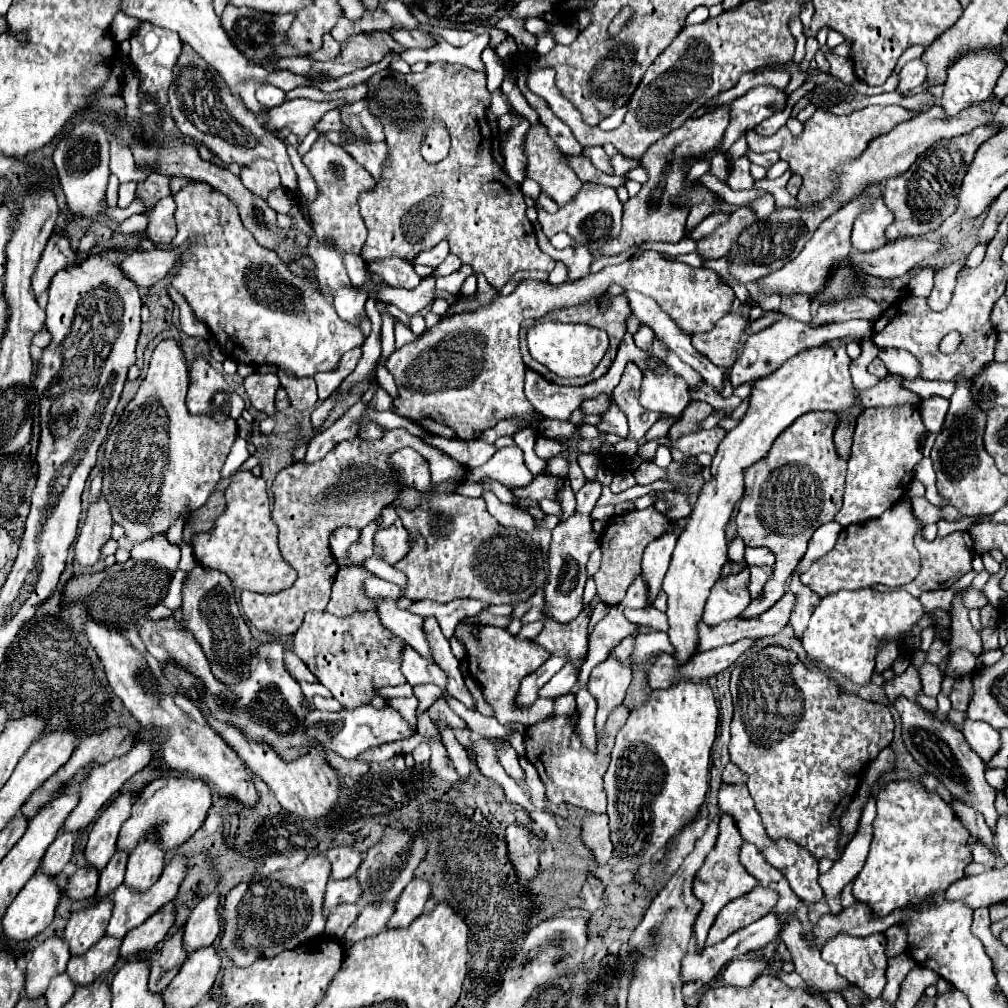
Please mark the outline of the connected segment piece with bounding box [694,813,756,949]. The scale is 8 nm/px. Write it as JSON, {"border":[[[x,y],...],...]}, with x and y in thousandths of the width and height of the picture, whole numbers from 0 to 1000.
{"border":[[[718,807],[714,813],[714,828],[712,834],[708,838],[708,842],[702,846],[698,858],[694,860],[690,872],[688,872],[688,888],[698,896],[696,904],[692,906],[692,912],[688,916],[688,926],[690,926],[690,934],[692,934],[692,941],[698,941],[698,932],[702,928],[702,922],[706,920],[712,904],[726,892],[742,886],[746,880],[750,880],[750,872],[746,872],[746,868],[742,868],[742,864],[738,864],[732,848],[734,848],[734,840],[736,840],[738,832],[734,830],[734,824],[730,824],[730,816],[728,813]]]}

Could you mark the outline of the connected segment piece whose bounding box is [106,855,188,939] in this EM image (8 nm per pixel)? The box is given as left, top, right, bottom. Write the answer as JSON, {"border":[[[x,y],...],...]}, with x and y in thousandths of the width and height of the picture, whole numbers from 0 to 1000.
{"border":[[[173,848],[171,854],[163,860],[159,872],[149,880],[149,884],[131,884],[127,882],[127,878],[119,878],[111,890],[113,890],[113,904],[111,904],[111,912],[107,916],[107,922],[105,922],[105,928],[109,930],[115,930],[115,932],[123,932],[123,928],[131,922],[131,920],[137,920],[141,918],[151,906],[155,906],[157,902],[161,902],[167,894],[171,894],[177,886],[177,880],[181,878],[183,870],[185,870],[185,864],[187,864],[187,856],[181,848]]]}

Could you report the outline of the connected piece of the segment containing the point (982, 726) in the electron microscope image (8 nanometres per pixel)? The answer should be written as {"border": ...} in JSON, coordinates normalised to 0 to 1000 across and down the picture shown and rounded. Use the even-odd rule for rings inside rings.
{"border":[[[958,713],[954,719],[954,727],[956,727],[956,733],[960,735],[960,739],[964,741],[964,745],[968,745],[972,749],[972,753],[980,755],[990,745],[992,729],[980,717]]]}

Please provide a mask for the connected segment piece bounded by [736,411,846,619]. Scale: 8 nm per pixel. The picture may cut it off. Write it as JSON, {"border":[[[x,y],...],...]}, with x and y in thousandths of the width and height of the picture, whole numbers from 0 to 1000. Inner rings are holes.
{"border":[[[825,408],[796,412],[774,432],[774,436],[770,436],[758,457],[740,465],[740,487],[730,511],[732,531],[742,543],[762,543],[770,553],[768,566],[762,580],[758,580],[756,590],[746,594],[736,608],[740,614],[762,606],[780,588],[780,578],[800,551],[800,541],[806,529],[813,521],[825,517],[835,503],[839,457],[827,445],[827,426],[829,410]],[[778,461],[790,461],[798,465],[800,471],[766,471],[776,467]]]}

